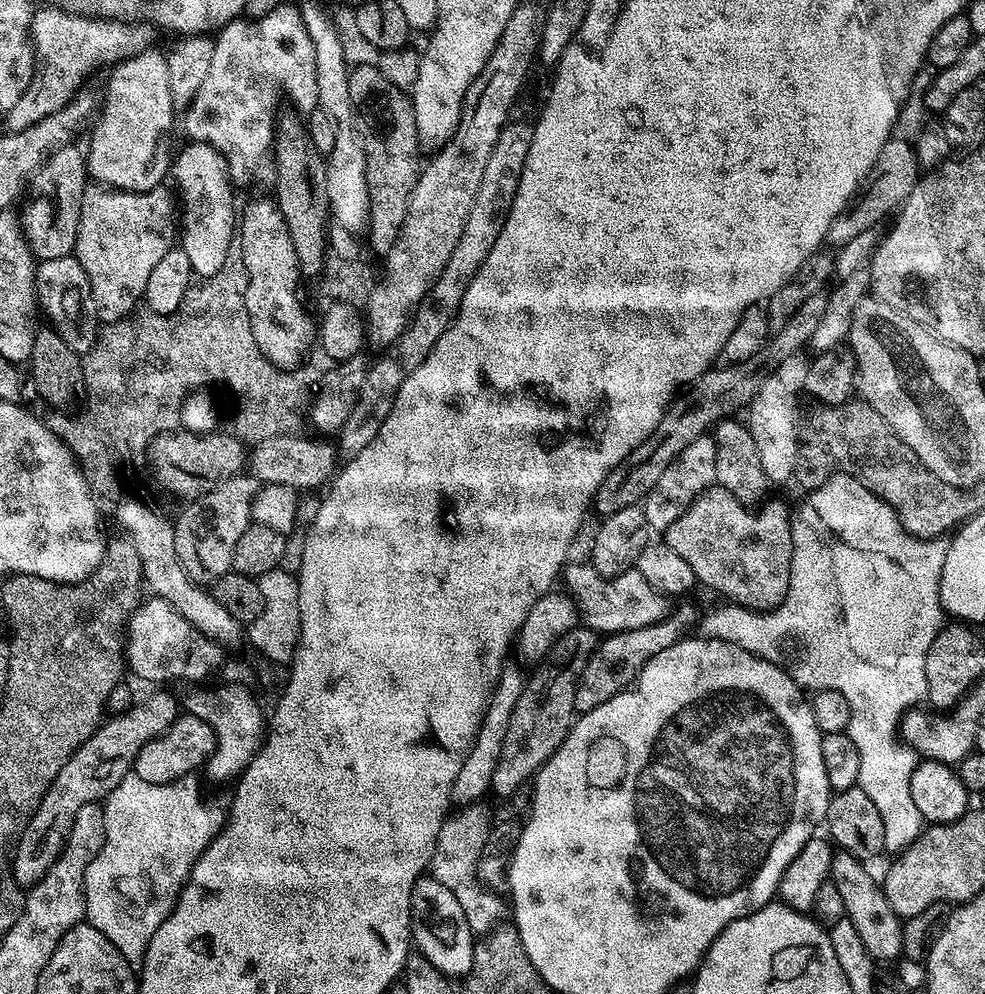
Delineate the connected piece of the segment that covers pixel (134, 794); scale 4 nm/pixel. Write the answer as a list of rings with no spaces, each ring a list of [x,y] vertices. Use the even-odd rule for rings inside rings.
[[[129,774],[122,778],[122,782],[118,782],[118,786],[114,786],[114,790],[102,801],[104,809],[104,845],[102,850],[98,850],[98,854],[86,866],[86,874],[84,875],[84,915],[87,923],[94,926],[94,930],[102,930],[102,934],[106,934],[106,938],[110,938],[110,942],[114,942],[114,946],[118,946],[118,950],[126,958],[126,962],[133,968],[139,969],[144,962],[144,952],[148,948],[150,938],[154,938],[154,930],[158,930],[158,926],[162,926],[162,922],[172,912],[176,900],[180,896],[180,890],[183,881],[187,880],[188,875],[192,872],[192,867],[196,864],[196,859],[204,853],[208,843],[220,832],[226,823],[226,812],[223,807],[219,808],[212,800],[204,800],[204,788],[200,785],[199,775],[193,774],[183,776],[169,784],[155,784],[154,782],[145,782],[142,778],[138,778],[135,774]]]

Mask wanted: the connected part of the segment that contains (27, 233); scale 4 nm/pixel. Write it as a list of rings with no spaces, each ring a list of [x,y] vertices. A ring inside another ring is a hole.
[[[76,146],[53,152],[33,175],[30,181],[32,201],[25,206],[24,216],[22,212],[22,223],[24,236],[37,261],[62,258],[75,253],[80,207],[89,180],[85,153],[81,149],[79,152]]]

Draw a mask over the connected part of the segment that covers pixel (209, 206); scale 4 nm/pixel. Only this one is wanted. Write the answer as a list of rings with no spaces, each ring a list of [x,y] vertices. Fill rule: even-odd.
[[[196,141],[190,142],[186,144],[186,148],[177,156],[175,155],[175,158],[173,159],[172,162],[172,178],[175,178],[178,188],[180,190],[180,196],[178,192],[178,198],[180,201],[180,198],[182,202],[180,201],[180,224],[181,224],[181,230],[180,230],[180,246],[184,250],[186,250],[186,256],[190,259],[190,266],[193,270],[193,273],[197,276],[200,277],[201,279],[203,278],[208,278],[222,267],[223,263],[226,260],[226,254],[229,253],[229,246],[230,242],[233,240],[236,234],[236,213],[234,214],[234,200],[232,198],[232,191],[233,187],[231,186],[230,183],[230,177],[227,173],[227,164],[224,161],[224,157],[222,157],[216,150],[214,150],[213,147],[209,146],[209,144],[204,144],[204,143],[198,143]]]

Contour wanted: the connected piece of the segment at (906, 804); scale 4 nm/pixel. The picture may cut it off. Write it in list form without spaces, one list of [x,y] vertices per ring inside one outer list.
[[[831,476],[821,488],[813,488],[805,496],[808,497],[792,516],[792,561],[786,598],[771,612],[734,610],[731,603],[721,603],[721,608],[705,618],[703,635],[710,640],[737,644],[742,650],[779,664],[805,690],[833,688],[850,702],[847,734],[858,746],[858,758],[862,761],[858,786],[874,802],[882,818],[884,852],[899,854],[922,831],[918,806],[910,798],[910,778],[918,763],[918,753],[902,742],[900,724],[905,712],[923,705],[928,695],[926,654],[942,627],[940,571],[946,544],[940,538],[917,540],[909,535],[891,508],[866,490],[855,476]]]

